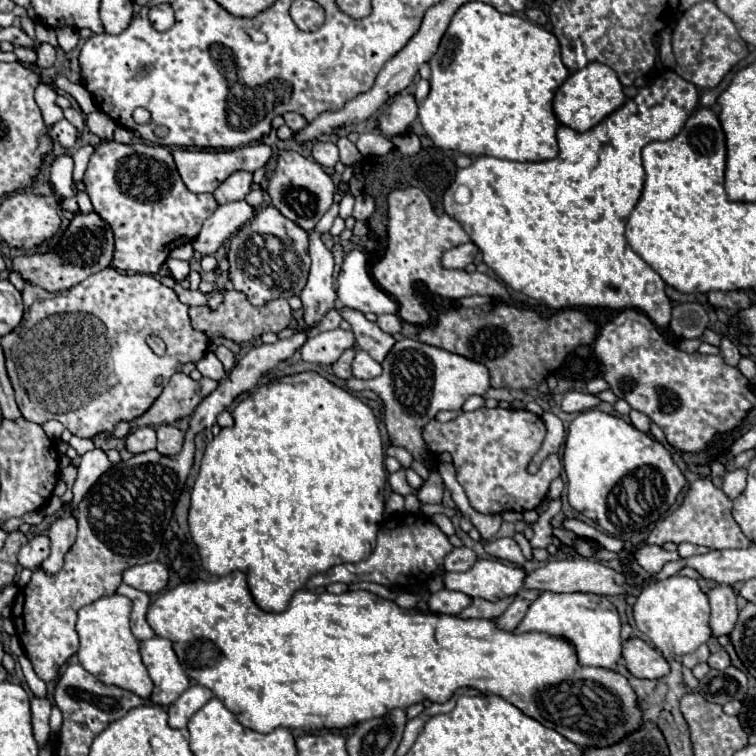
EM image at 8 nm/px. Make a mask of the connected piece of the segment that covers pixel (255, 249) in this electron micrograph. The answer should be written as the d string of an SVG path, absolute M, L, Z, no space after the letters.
M273 206L261 208L255 212L253 220L249 220L233 238L227 252L229 258L229 280L235 290L247 294L249 302L255 306L263 306L277 298L291 298L301 294L307 284L311 258L307 254L309 238L303 228L291 224L281 212L275 212Z

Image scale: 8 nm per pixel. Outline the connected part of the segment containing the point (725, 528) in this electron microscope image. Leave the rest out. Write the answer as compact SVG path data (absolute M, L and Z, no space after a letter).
M699 478L695 480L681 506L671 512L665 520L657 522L657 526L649 532L649 536L645 538L643 544L665 544L665 542L691 542L691 544L699 544L699 546L707 546L711 550L723 550L723 548L747 548L751 542L747 540L747 536L741 532L741 528L735 524L733 516L731 516L731 500L723 494L723 490L715 488L713 482L709 478Z

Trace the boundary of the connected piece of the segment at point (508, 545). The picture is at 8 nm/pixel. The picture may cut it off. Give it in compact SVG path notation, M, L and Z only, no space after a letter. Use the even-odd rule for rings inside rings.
M499 538L495 542L487 542L485 544L485 552L491 554L493 558L511 562L515 566L523 566L525 564L521 548L519 548L519 544L513 538Z

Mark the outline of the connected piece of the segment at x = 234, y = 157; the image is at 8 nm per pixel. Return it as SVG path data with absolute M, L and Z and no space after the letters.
M249 144L249 146L241 146L237 150L229 150L229 152L209 152L209 150L183 150L183 148L175 148L173 150L173 158L175 158L177 172L183 178L185 186L193 194L205 194L205 192L213 192L227 176L231 176L237 170L255 172L257 168L263 168L267 164L267 160L271 158L271 148L267 144Z

